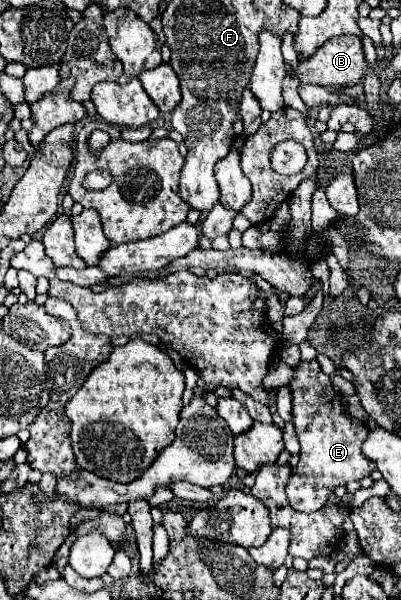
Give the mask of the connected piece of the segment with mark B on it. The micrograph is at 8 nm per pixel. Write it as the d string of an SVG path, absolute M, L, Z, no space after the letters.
M339 35L327 41L327 45L319 47L315 57L301 61L295 75L301 83L311 83L311 85L323 85L323 87L347 87L347 85L357 85L367 73L367 61L361 45L361 37L357 35Z

